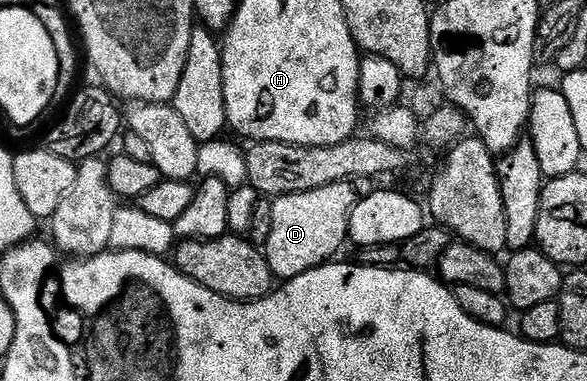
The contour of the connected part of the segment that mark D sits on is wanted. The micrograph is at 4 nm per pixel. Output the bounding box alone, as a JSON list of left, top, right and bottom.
[265,180,357,282]

